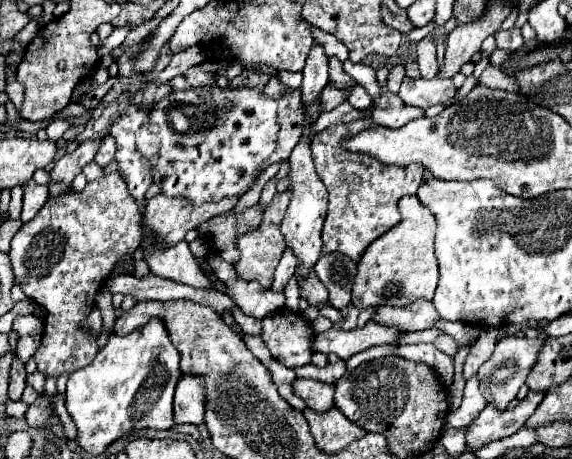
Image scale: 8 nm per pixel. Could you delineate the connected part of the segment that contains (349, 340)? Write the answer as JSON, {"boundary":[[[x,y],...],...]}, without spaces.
{"boundary":[[[369,321],[365,327],[357,327],[351,331],[343,331],[343,329],[329,329],[325,333],[315,335],[313,343],[311,343],[311,351],[313,353],[335,353],[339,355],[343,361],[347,361],[351,355],[365,351],[373,345],[383,345],[383,343],[395,343],[397,335],[401,331],[397,329],[385,329],[379,323]]]}

